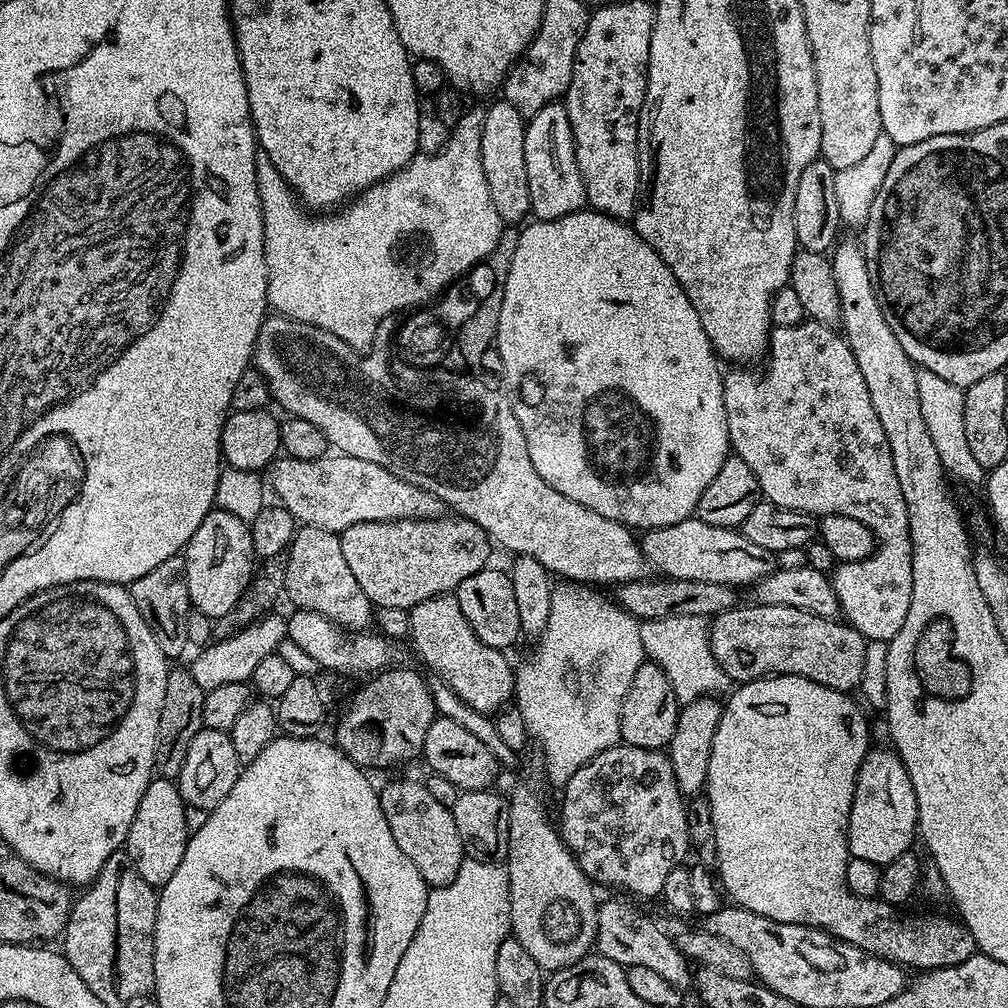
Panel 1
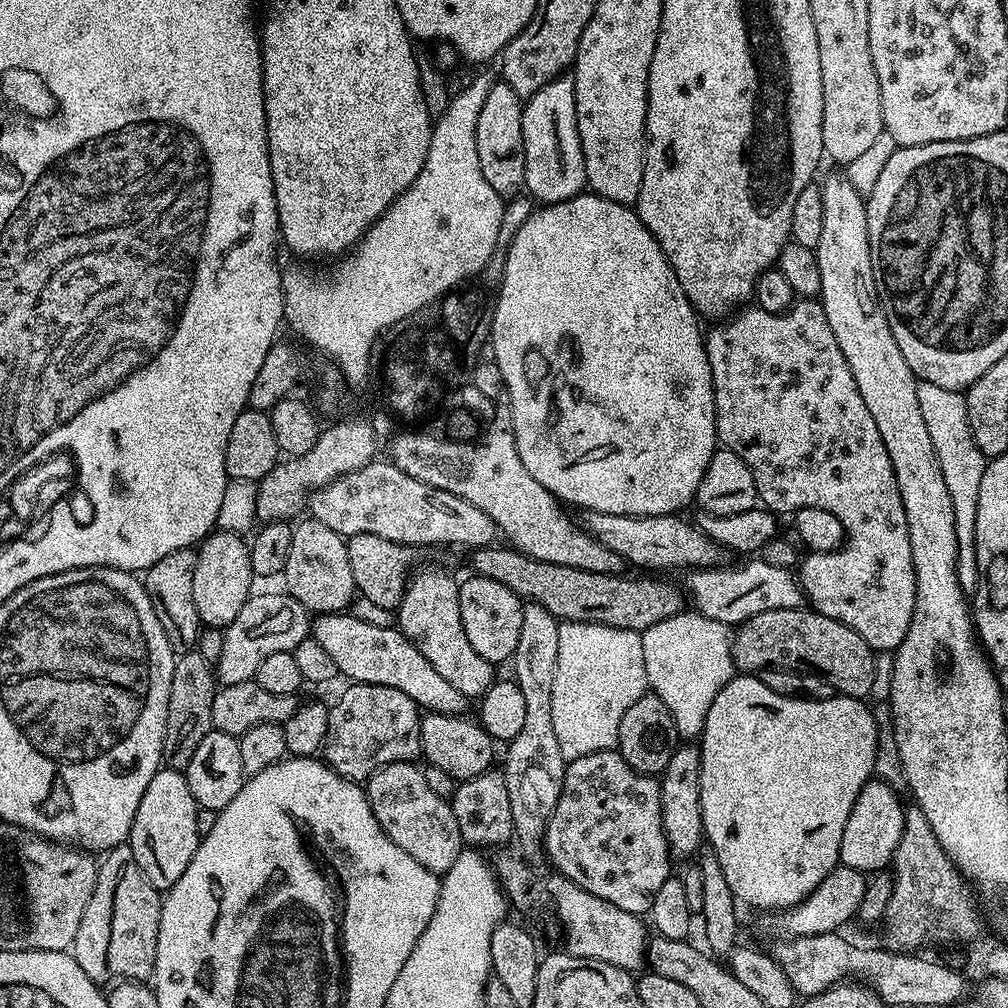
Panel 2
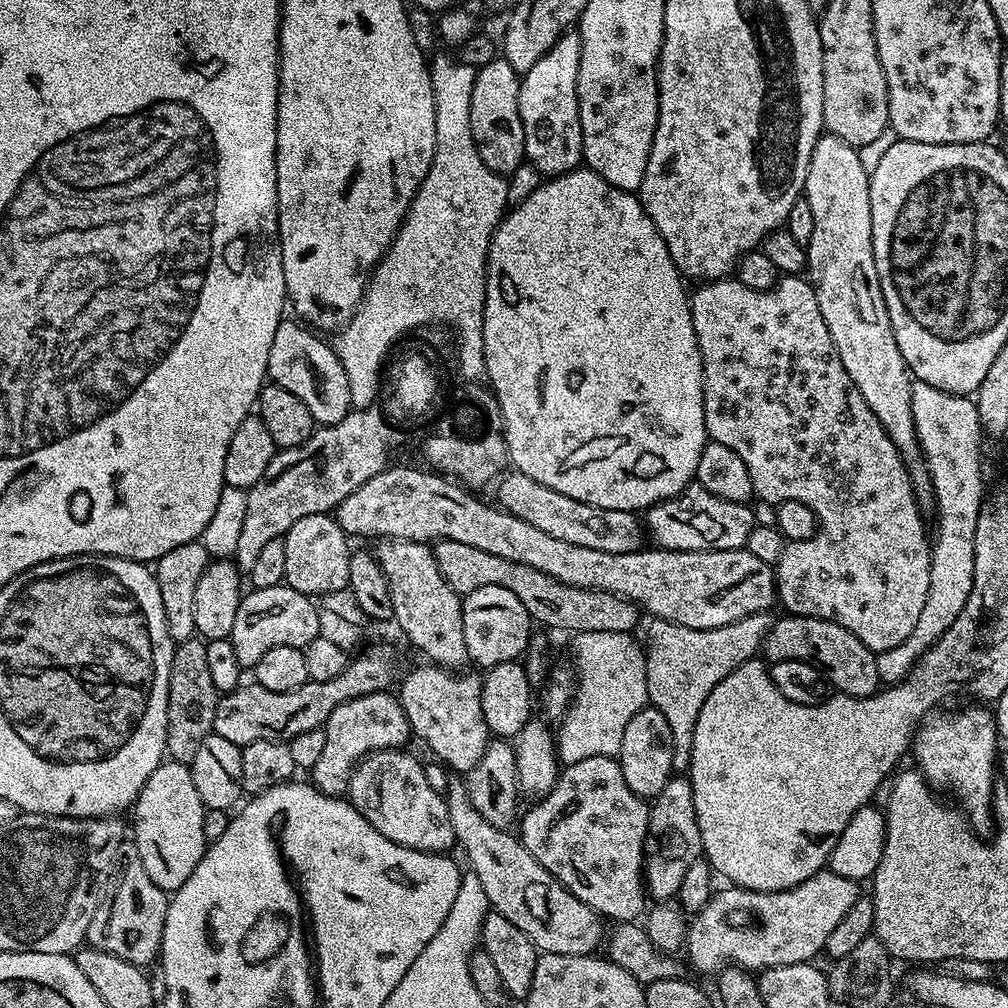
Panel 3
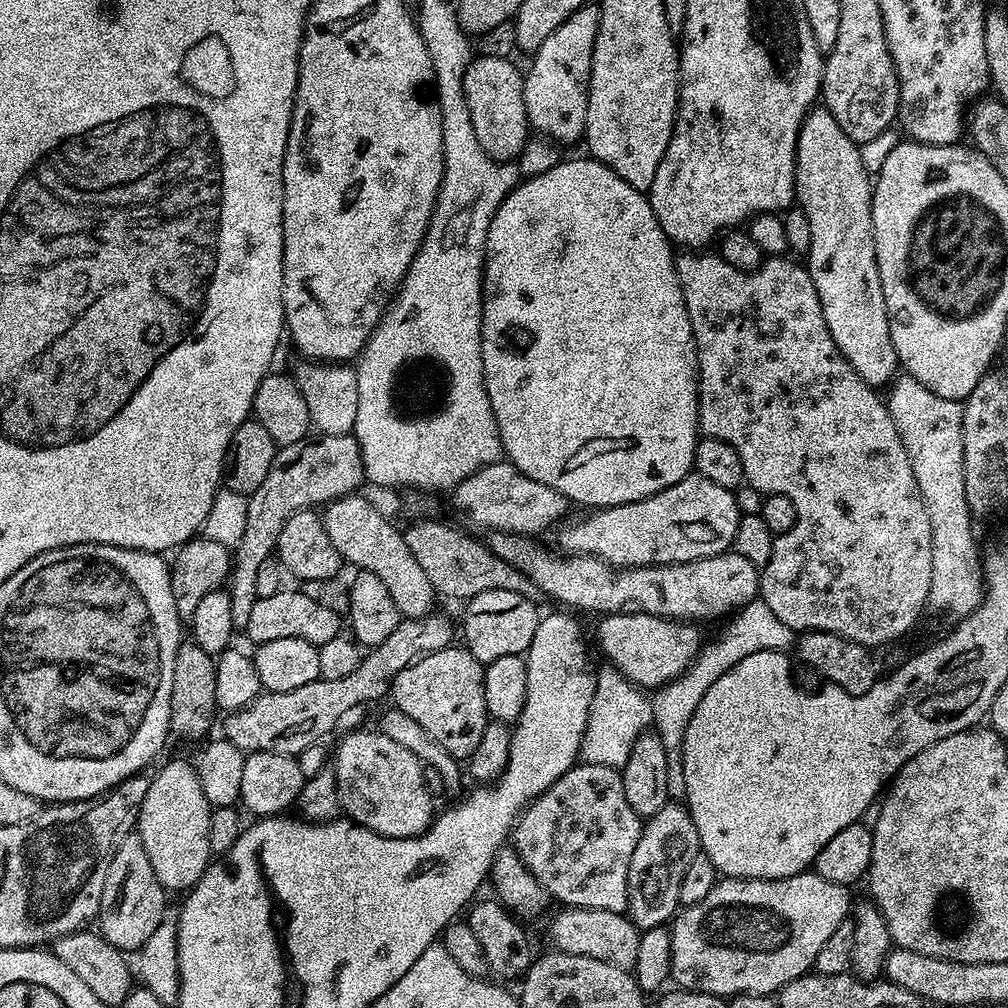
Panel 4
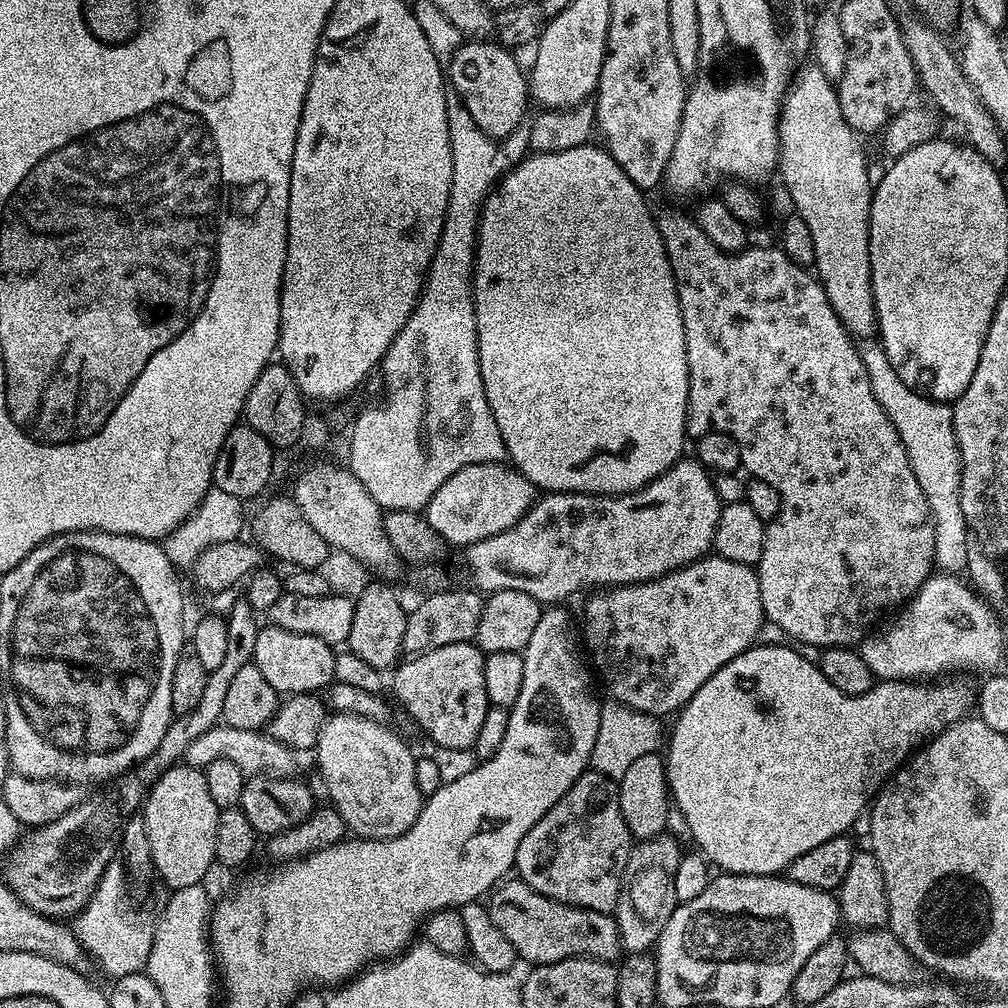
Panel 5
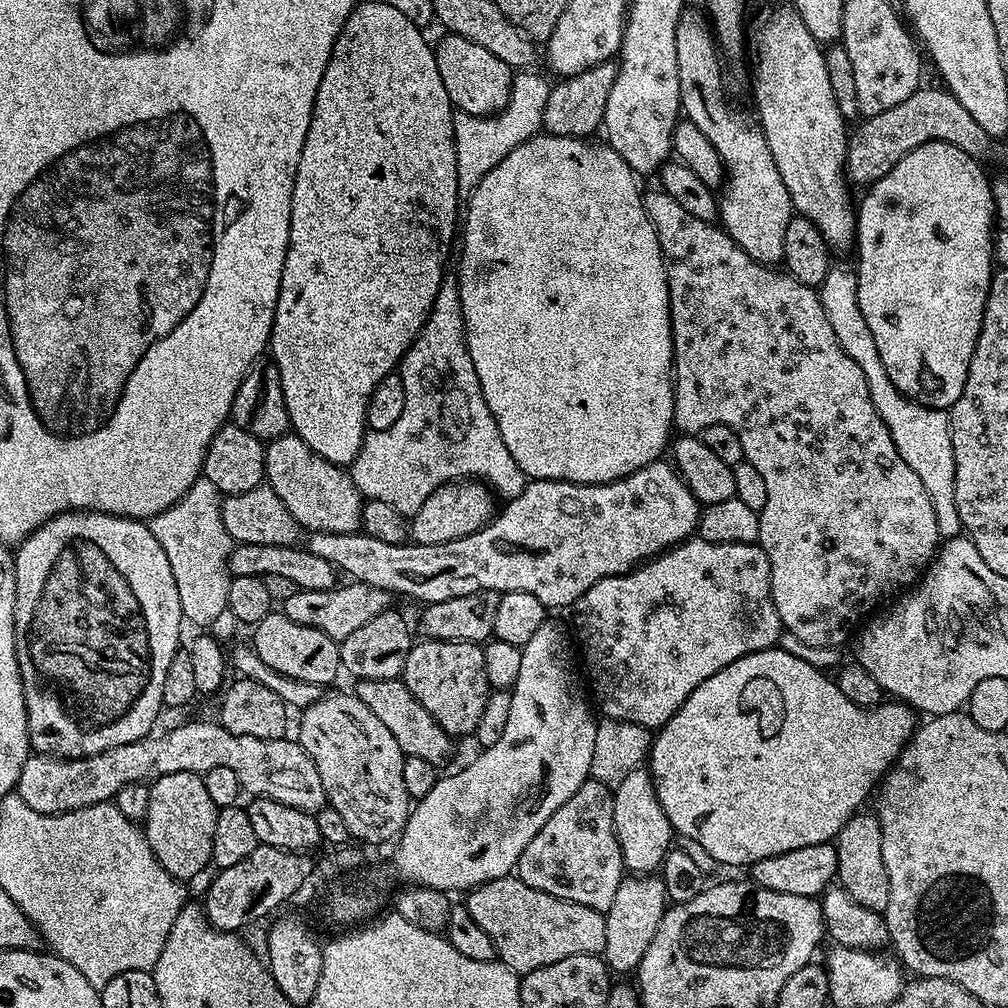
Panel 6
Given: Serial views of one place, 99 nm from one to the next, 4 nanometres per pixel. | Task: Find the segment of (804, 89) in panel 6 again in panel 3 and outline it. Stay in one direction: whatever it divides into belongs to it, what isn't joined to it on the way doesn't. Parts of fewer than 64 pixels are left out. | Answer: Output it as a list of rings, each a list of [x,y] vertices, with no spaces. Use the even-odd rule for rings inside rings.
[[[821,135],[810,158],[802,197],[810,202],[810,211],[814,213],[814,234],[810,234],[810,242],[806,246],[806,272],[814,281],[818,310],[822,310],[822,318],[826,318],[826,330],[830,330],[830,338],[834,338],[834,346],[838,350],[838,358],[842,358],[842,366],[846,366],[846,374],[854,378],[858,394],[866,398],[866,406],[874,410],[874,418],[878,418],[886,434],[890,434],[902,462],[908,467],[916,501],[921,509],[928,510],[933,507],[934,501],[930,474],[916,437],[914,410],[910,402],[914,380],[907,362],[902,358],[902,350],[898,350],[898,342],[890,326],[890,314],[882,298],[878,270],[874,266],[869,175],[862,166],[857,149],[837,136]]]

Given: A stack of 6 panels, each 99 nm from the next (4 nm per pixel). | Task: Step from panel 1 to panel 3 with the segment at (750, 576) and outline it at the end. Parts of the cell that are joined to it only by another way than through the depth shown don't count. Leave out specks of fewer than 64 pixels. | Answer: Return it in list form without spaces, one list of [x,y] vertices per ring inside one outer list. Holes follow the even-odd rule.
[[[515,470],[501,476],[495,488],[494,500],[499,507],[561,542],[590,546],[590,550],[607,550],[610,554],[638,552],[645,547],[646,528],[635,512],[606,510],[590,502],[578,502],[578,498],[566,498],[566,494],[558,494],[558,490],[550,490],[550,486],[542,486],[542,482],[534,482],[534,478]]]

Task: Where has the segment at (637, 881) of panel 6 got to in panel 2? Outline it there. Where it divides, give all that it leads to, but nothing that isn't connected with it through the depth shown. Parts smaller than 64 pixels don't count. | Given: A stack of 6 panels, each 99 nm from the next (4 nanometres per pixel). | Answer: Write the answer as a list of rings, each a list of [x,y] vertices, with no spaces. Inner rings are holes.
[[[684,742],[679,745],[674,754],[674,758],[670,758],[670,762],[666,762],[662,775],[659,777],[660,782],[660,797],[662,798],[662,826],[664,827],[664,833],[666,834],[666,842],[668,843],[668,854],[673,861],[676,860],[688,860],[697,855],[702,847],[702,841],[704,840],[704,823],[702,822],[702,802],[700,801],[700,749],[695,743]]]

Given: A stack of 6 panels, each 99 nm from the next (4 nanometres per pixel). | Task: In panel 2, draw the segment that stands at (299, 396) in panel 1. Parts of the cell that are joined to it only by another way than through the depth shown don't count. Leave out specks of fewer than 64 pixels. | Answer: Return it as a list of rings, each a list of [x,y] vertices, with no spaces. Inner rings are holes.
[[[499,420],[492,424],[497,423],[493,428],[492,425],[485,427],[479,438],[469,440],[431,436],[425,430],[420,434],[402,434],[391,441],[391,463],[410,474],[410,478],[426,482],[426,486],[458,494],[458,498],[466,498],[470,506],[478,506],[482,514],[495,522],[499,535],[530,558],[558,566],[574,566],[594,574],[623,573],[626,562],[622,557],[602,546],[602,542],[585,532],[577,521],[575,524],[564,513],[565,505],[522,466],[509,421]]]

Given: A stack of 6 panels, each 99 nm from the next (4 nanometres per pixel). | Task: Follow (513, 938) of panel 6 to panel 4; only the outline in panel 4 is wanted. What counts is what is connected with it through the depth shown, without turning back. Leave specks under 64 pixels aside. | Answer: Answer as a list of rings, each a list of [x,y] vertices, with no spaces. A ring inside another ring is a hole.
[[[567,906],[559,910],[561,912],[554,913],[548,924],[548,936],[552,939],[551,947],[555,951],[598,958],[598,962],[610,962],[610,966],[635,969],[641,929],[625,913]]]

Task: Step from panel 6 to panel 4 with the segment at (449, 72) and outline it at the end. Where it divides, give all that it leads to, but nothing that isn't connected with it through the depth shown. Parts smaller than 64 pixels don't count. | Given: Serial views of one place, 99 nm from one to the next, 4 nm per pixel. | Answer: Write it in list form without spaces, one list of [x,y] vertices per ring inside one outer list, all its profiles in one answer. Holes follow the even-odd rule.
[[[477,55],[469,62],[464,75],[466,106],[470,110],[470,122],[474,122],[474,134],[478,134],[478,146],[482,146],[482,150],[486,150],[490,158],[501,162],[515,161],[530,138],[530,125],[524,101],[524,78],[521,69],[516,69],[512,63],[511,59]]]

